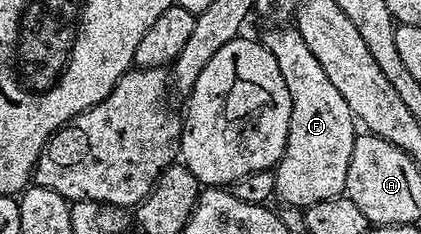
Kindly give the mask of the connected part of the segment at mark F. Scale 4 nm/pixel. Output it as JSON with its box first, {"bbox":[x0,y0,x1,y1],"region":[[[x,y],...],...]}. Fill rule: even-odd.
{"bbox":[261,27,357,207],"region":[[[294,27],[268,29],[271,30],[261,37],[263,46],[277,59],[277,67],[281,67],[281,75],[285,75],[285,87],[289,87],[291,96],[291,118],[285,151],[273,170],[275,197],[281,199],[283,205],[306,207],[313,203],[321,203],[325,199],[333,199],[344,192],[345,179],[349,171],[349,155],[353,155],[353,143],[357,136],[357,122],[349,111],[349,103],[345,103],[341,91],[333,87],[329,75],[325,75],[321,63],[317,63],[317,58],[313,55],[313,51],[309,51],[305,39],[301,39],[298,29]]]}

